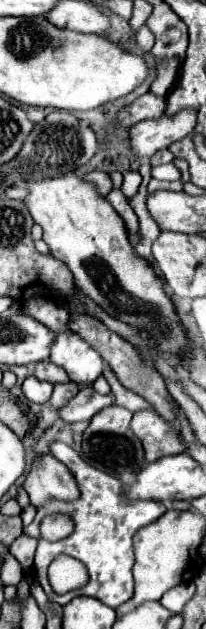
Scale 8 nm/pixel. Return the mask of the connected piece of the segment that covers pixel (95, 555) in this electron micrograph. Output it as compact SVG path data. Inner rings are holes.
M60 440L50 442L50 452L52 452L54 458L58 458L62 464L66 464L68 470L76 476L76 482L78 482L82 494L74 502L56 502L56 504L48 502L46 506L38 508L34 522L24 530L28 536L38 540L36 558L34 558L34 568L36 568L38 582L44 588L44 592L48 594L48 598L52 602L62 604L62 606L68 604L76 596L94 596L94 598L102 600L106 606L118 608L122 602L126 602L134 594L132 536L136 534L138 528L158 520L166 512L166 506L158 500L130 500L124 494L124 486L118 478L114 478L114 476L110 476L102 470L96 470L94 466L84 462L72 446L68 446ZM54 514L70 516L74 520L74 532L68 538L50 542L50 540L44 540L40 536L40 524L46 516L54 516ZM58 554L68 554L72 558L78 558L82 564L86 564L88 574L90 574L90 580L88 580L86 586L82 586L78 590L72 590L68 594L56 594L52 590L46 570Z

